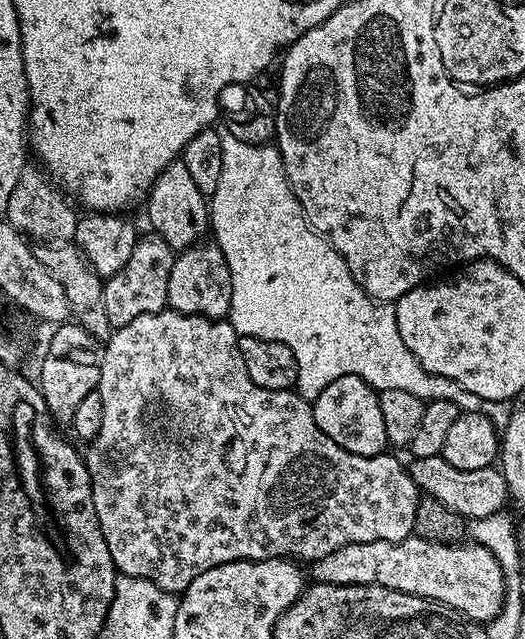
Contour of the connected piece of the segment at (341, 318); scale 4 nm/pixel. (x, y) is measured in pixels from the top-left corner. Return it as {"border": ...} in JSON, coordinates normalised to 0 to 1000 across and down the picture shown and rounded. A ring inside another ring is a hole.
{"border":[[[421,211],[421,279],[413,283],[413,297],[406,297],[398,310],[398,363],[421,397],[429,397],[429,410],[436,410],[444,441],[436,499],[444,516],[455,527],[480,526],[547,538],[566,567],[570,590],[560,606],[579,626],[596,629],[604,617],[611,617],[627,598],[642,598],[642,592],[678,588],[720,615],[773,610],[808,629],[863,629],[882,645],[924,646],[952,673],[962,667],[970,643],[964,631],[909,623],[909,617],[874,607],[870,598],[817,585],[817,579],[794,567],[779,541],[771,541],[764,516],[756,516],[750,480],[707,468],[672,435],[657,404],[650,404],[629,379],[585,349],[577,326],[547,282],[530,230],[469,225],[453,216]]]}

